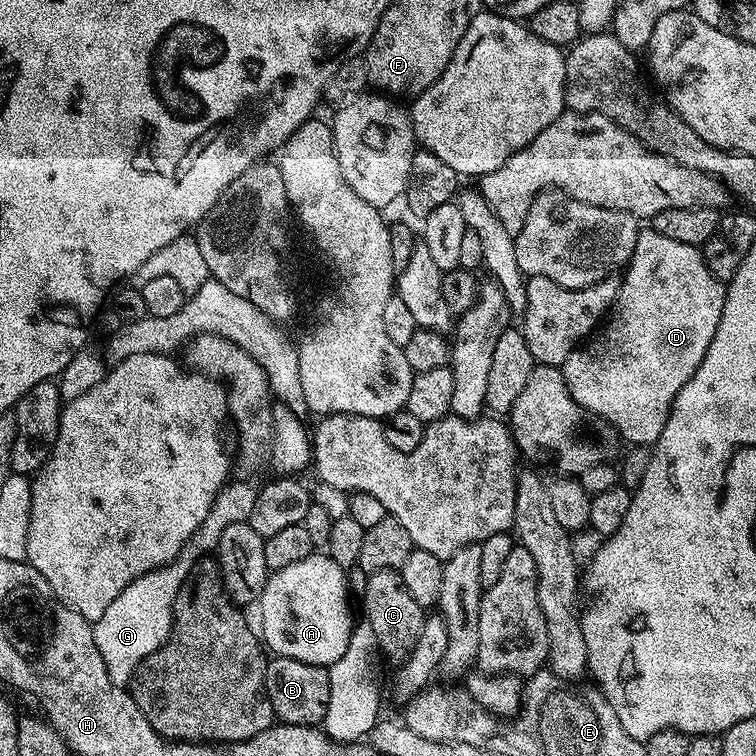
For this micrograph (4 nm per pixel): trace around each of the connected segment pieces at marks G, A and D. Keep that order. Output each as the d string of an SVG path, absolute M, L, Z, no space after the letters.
M235 480L225 484L224 489L214 498L210 514L206 514L202 526L194 530L175 560L142 574L142 578L134 578L134 582L130 582L130 586L126 586L126 590L122 590L122 594L118 594L118 598L106 606L106 614L94 621L94 642L114 683L131 685L136 667L167 642L168 635L172 633L172 607L190 570L218 546L226 526L234 526L234 522L247 522L250 518L250 510L254 510L256 501L257 485L252 485L248 480Z
M313 554L302 558L302 562L293 562L291 566L286 566L286 570L278 570L271 573L264 587L264 593L261 594L258 601L258 609L260 608L260 628L258 624L258 632L262 637L263 643L266 645L269 653L276 656L285 656L286 658L298 658L298 662L310 662L321 666L329 666L338 662L342 654L346 651L346 646L350 643L350 636L354 625L354 617L352 618L352 608L348 605L350 593L348 589L348 577L345 569L338 566L338 562L334 562L326 554Z
M651 226L641 227L634 254L623 269L616 301L602 328L604 344L589 343L575 348L562 366L564 381L574 402L601 416L616 429L621 441L629 445L655 445L678 390L690 382L694 370L706 358L706 350L722 318L725 291L719 278L710 274L700 248L665 238Z

